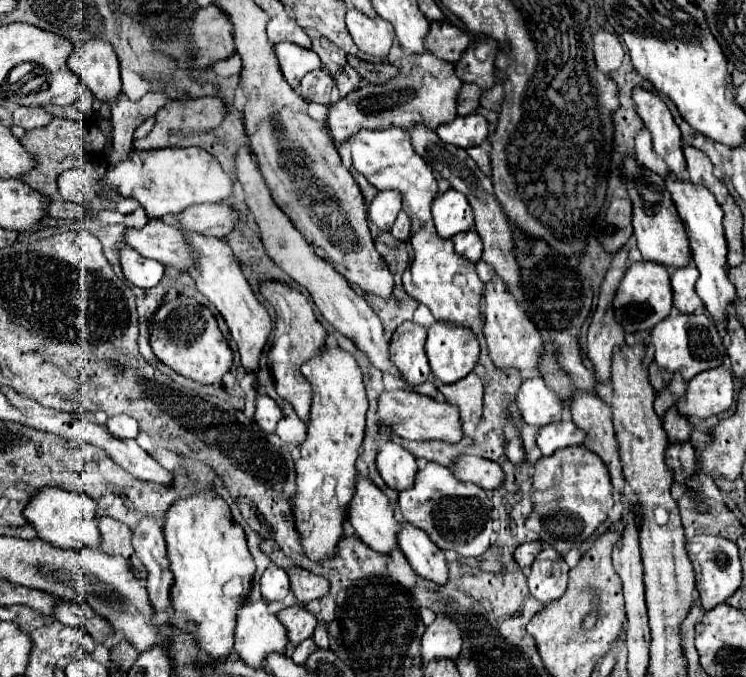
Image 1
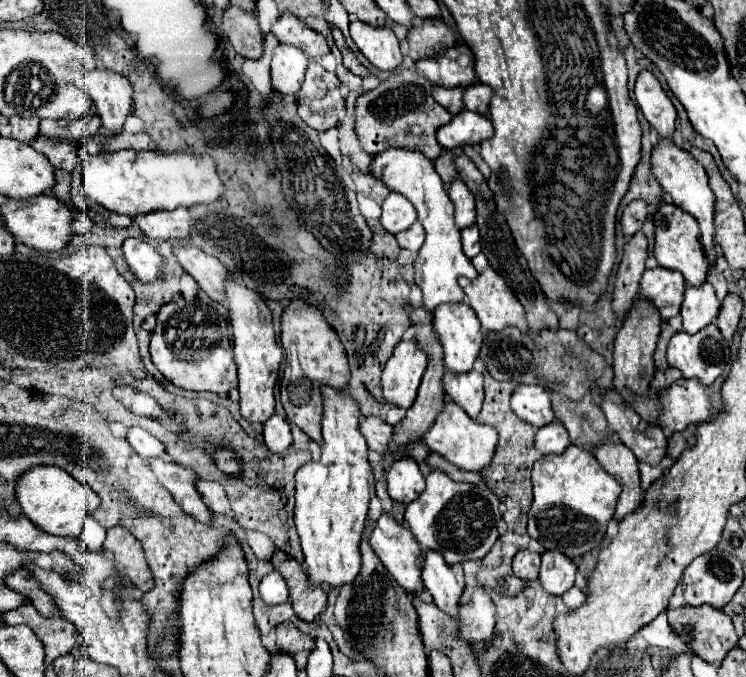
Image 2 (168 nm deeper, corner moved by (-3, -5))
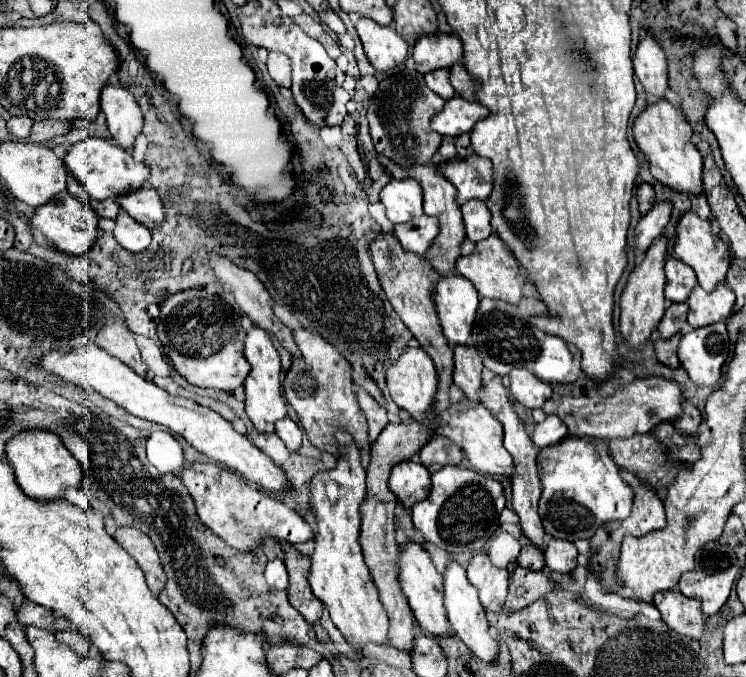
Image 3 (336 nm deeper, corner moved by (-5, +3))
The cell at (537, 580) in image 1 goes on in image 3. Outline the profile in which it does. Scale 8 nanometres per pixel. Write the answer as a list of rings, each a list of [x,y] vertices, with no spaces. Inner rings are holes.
[[[553,538],[545,550],[545,566],[559,574],[569,574],[577,566],[577,548],[569,540]]]

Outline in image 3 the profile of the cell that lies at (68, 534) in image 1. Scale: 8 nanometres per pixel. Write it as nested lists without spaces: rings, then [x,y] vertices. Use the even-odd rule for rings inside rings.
[[[43,428],[21,430],[17,432],[17,436],[13,436],[7,442],[5,448],[7,448],[7,460],[15,472],[17,484],[27,496],[35,500],[55,500],[55,498],[63,498],[65,488],[81,486],[83,468],[73,458],[73,454],[65,448],[65,444],[55,432],[43,430]]]

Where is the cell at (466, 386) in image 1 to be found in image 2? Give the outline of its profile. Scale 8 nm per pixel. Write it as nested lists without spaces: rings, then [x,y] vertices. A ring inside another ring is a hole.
[[[471,370],[463,376],[455,376],[447,372],[443,378],[443,388],[445,394],[455,404],[459,404],[473,420],[477,418],[483,404],[483,376],[479,372]]]

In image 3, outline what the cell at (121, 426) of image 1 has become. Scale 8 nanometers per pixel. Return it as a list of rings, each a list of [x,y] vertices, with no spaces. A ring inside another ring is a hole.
[[[157,430],[147,438],[147,460],[159,472],[173,472],[173,474],[181,472],[185,464],[179,440],[167,430]]]

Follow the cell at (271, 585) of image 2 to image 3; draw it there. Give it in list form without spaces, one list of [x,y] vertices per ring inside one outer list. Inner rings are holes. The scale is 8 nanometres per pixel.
[[[279,558],[271,560],[265,568],[265,578],[267,578],[269,586],[273,586],[277,590],[287,590],[289,576],[287,576],[287,568],[285,568],[283,560],[279,560]]]

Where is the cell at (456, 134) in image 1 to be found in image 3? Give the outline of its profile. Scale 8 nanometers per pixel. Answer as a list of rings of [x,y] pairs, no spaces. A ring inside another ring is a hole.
[[[453,96],[445,102],[443,110],[433,116],[431,128],[441,136],[459,136],[463,132],[471,132],[473,126],[485,116],[489,116],[489,112],[483,104]]]

